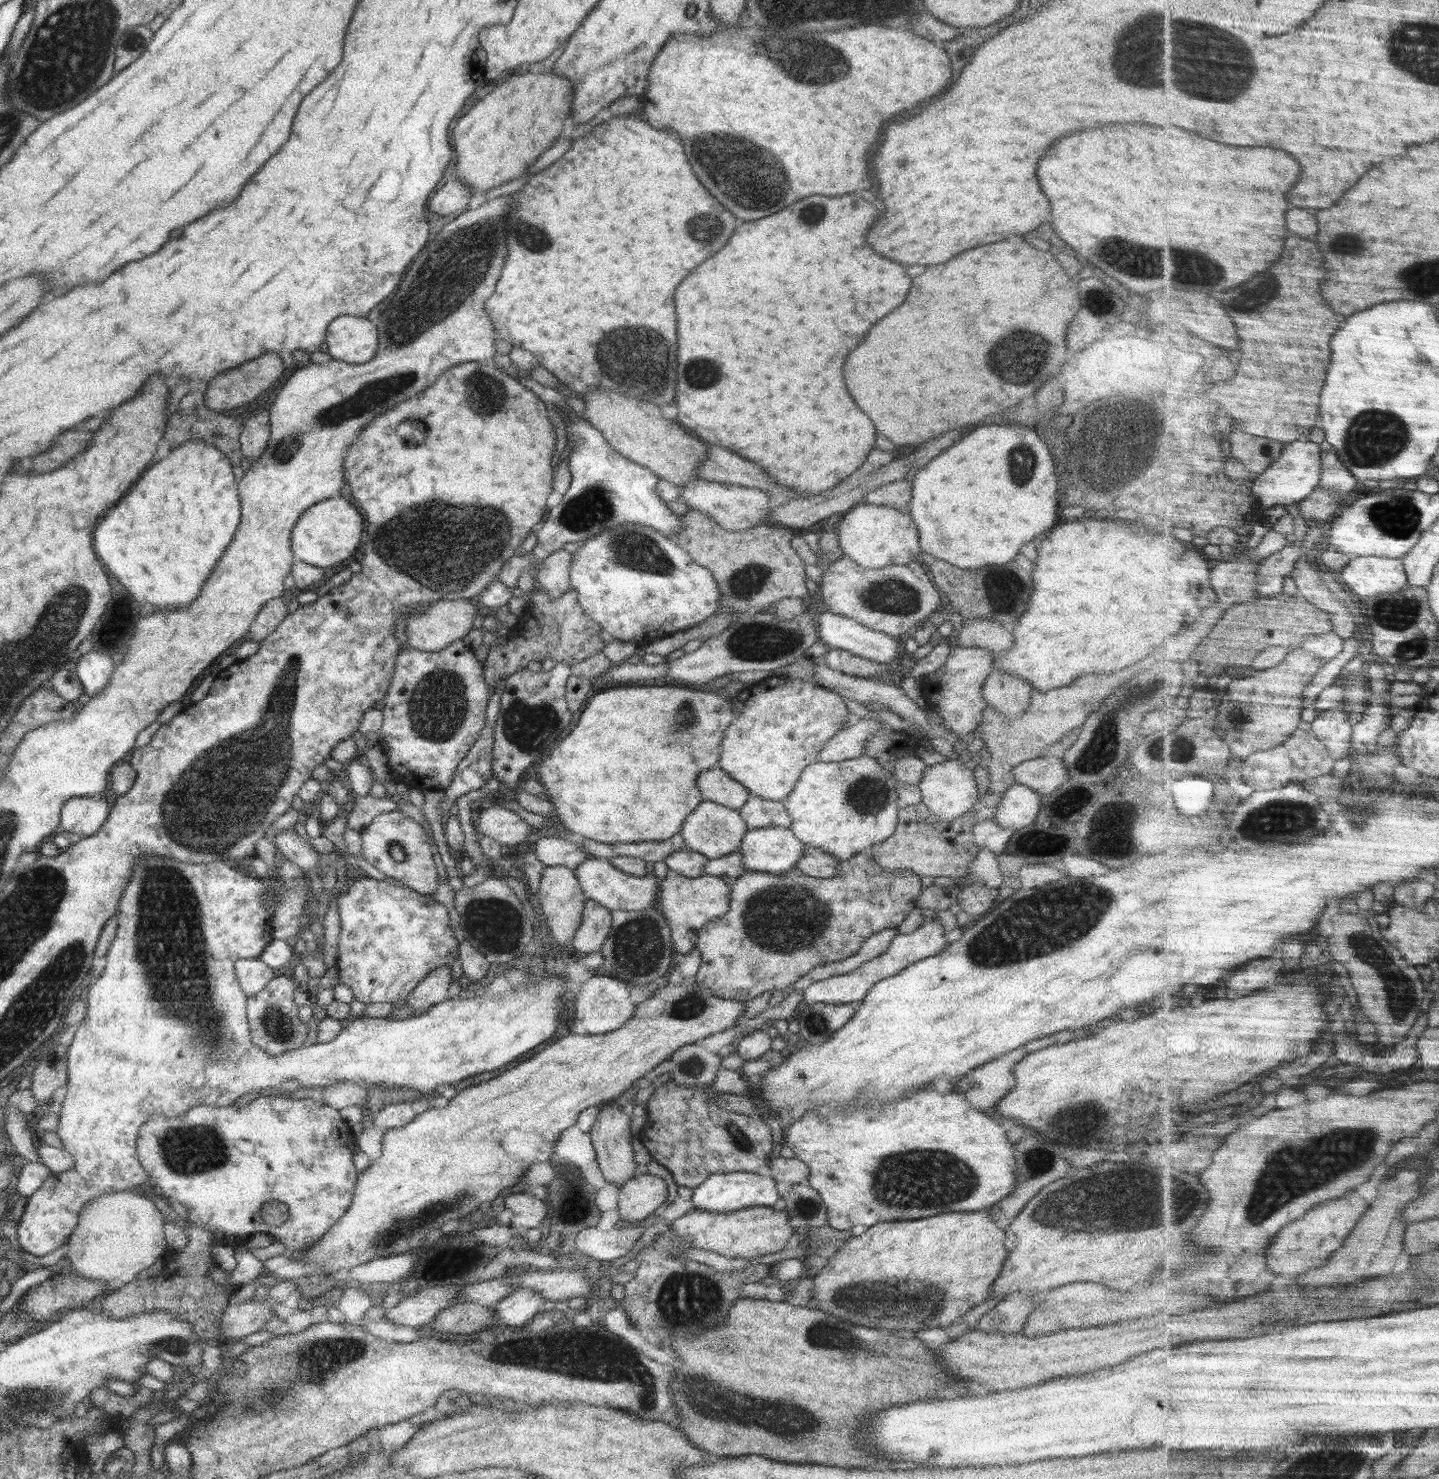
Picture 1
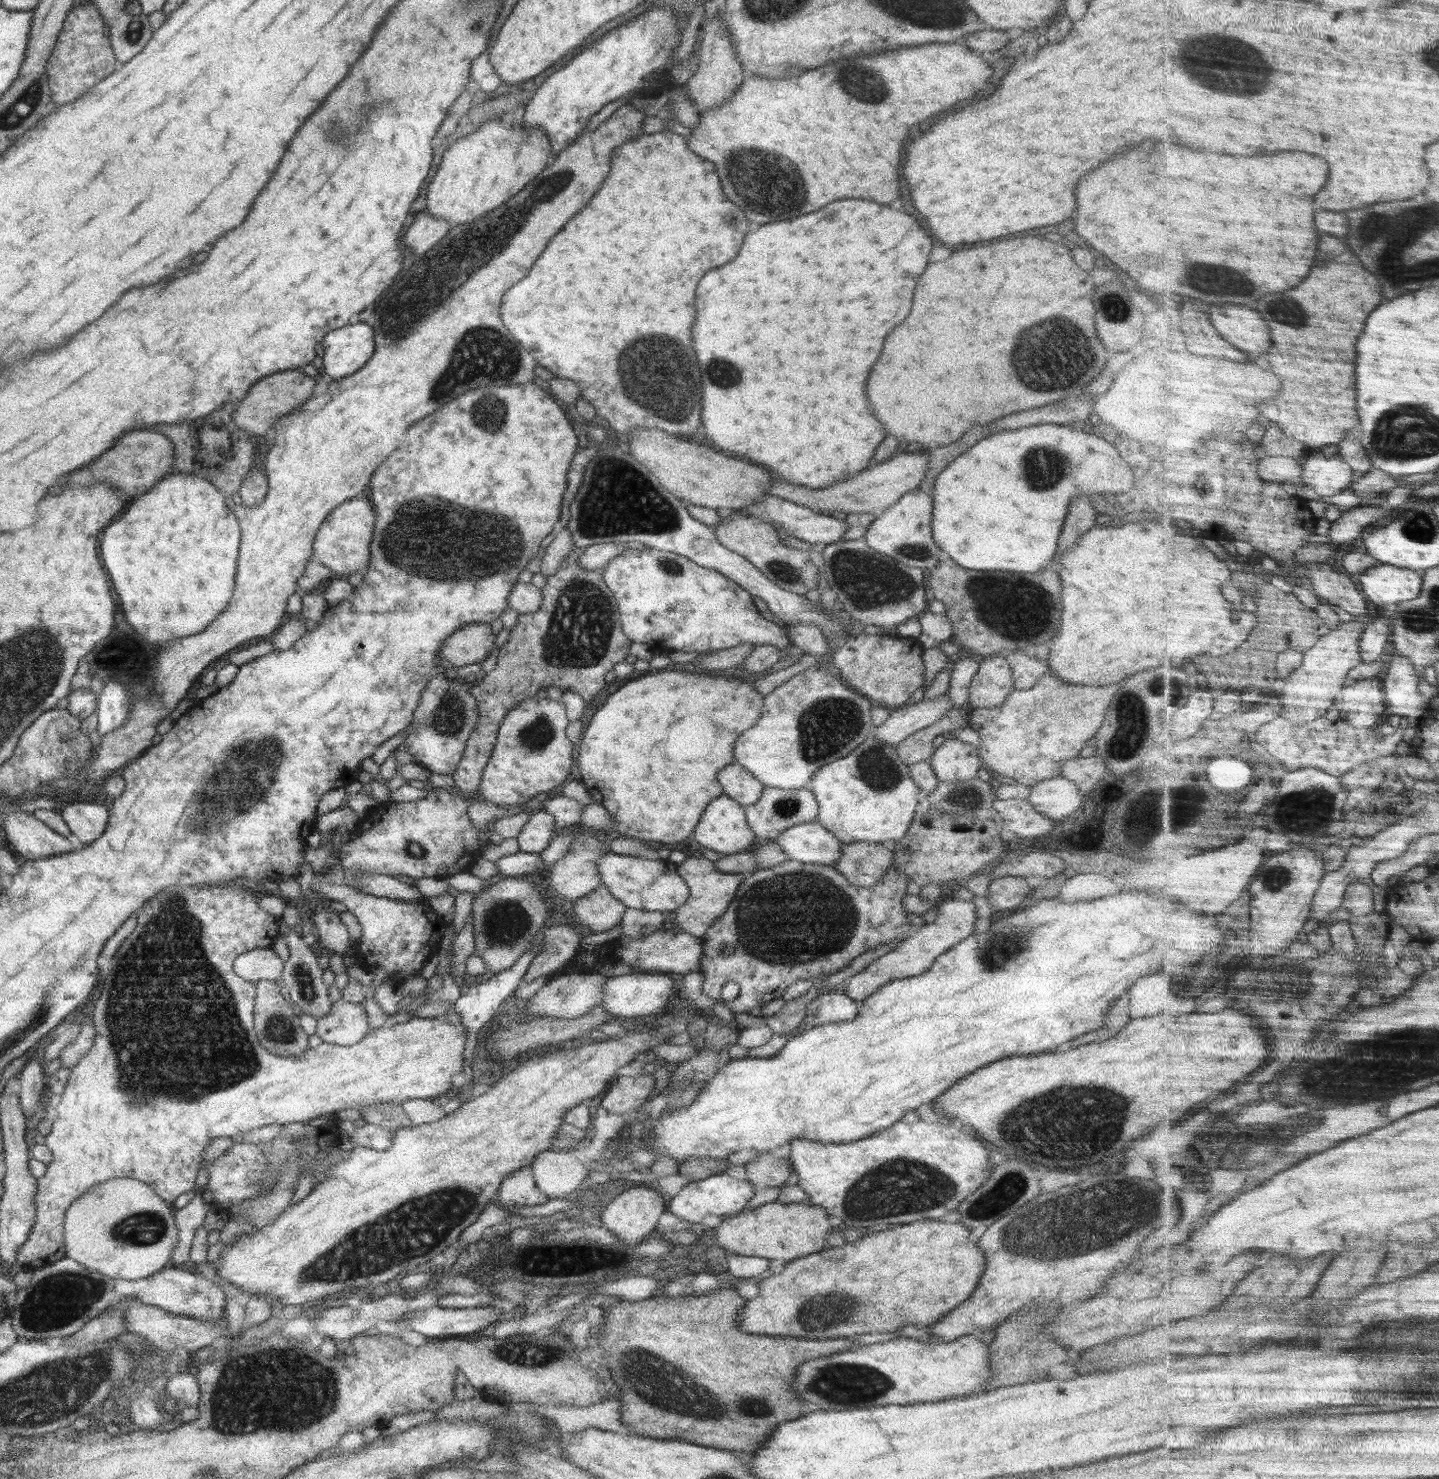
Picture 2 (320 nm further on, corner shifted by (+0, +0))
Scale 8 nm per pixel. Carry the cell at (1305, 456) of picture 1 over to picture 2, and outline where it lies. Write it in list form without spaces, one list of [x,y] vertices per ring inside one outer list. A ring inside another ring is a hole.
[[[1309,451],[1304,460],[1302,486],[1314,488],[1320,496],[1336,496],[1351,488],[1356,479],[1355,468],[1340,454],[1328,458]]]

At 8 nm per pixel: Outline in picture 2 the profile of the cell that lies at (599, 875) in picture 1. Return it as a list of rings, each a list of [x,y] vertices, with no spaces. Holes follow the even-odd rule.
[[[609,852],[598,862],[598,874],[601,884],[620,901],[626,908],[650,912],[670,912],[681,907],[689,897],[688,885],[677,872],[677,865],[661,859],[646,860]]]

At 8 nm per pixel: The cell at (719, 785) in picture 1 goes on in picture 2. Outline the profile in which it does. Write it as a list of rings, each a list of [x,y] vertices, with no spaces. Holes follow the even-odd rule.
[[[736,762],[718,772],[718,782],[722,785],[723,795],[728,796],[742,807],[760,801],[764,785]]]

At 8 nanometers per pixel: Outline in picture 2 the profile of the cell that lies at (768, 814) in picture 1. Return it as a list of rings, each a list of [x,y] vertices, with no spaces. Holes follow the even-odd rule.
[[[764,787],[760,801],[744,807],[744,811],[747,824],[759,842],[774,841],[792,826],[816,821],[818,804],[810,789],[780,790],[776,787]]]

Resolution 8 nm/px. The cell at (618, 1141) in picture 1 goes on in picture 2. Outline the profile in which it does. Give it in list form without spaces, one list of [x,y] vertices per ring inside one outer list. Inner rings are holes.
[[[648,1069],[642,1076],[630,1078],[622,1076],[612,1082],[610,1090],[603,1097],[601,1105],[612,1114],[632,1114],[636,1108],[647,1103],[650,1092],[654,1090],[655,1078]]]

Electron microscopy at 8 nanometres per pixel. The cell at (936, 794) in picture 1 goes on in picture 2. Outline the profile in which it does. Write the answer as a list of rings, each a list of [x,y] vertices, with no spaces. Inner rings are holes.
[[[946,737],[944,743],[934,749],[929,763],[938,780],[947,783],[970,782],[983,767],[977,747],[956,737]]]

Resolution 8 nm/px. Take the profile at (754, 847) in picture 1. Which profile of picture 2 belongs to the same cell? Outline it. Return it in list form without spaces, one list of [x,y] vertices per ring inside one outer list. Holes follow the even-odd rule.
[[[816,821],[788,828],[774,842],[782,847],[788,860],[802,864],[834,867],[840,859],[842,844],[830,830]]]

